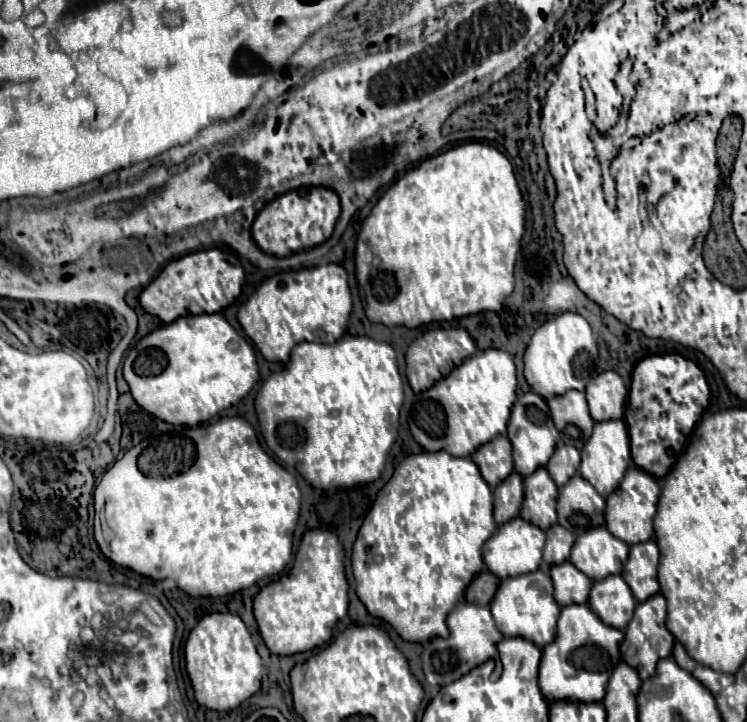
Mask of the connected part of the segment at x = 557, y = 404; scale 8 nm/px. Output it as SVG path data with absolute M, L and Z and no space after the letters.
M568 390L566 394L548 398L548 408L554 420L554 426L558 428L562 440L570 446L576 446L582 450L584 442L592 434L592 418L588 414L588 404L584 398L584 392Z

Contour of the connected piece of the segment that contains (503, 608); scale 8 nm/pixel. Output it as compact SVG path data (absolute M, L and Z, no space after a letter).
M536 570L530 574L522 574L520 578L506 578L498 584L498 590L490 602L490 610L494 612L496 628L504 636L522 636L524 640L534 642L536 646L546 646L556 636L556 622L560 608L552 596L554 588L550 576L544 570Z

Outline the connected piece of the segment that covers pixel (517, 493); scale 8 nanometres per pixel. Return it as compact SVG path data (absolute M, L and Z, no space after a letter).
M512 472L500 486L494 490L494 520L504 524L520 514L520 502L524 498L522 476Z

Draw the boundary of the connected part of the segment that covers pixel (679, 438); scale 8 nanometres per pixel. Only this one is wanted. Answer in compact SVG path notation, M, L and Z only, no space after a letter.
M680 354L648 356L640 360L632 370L632 386L624 412L634 464L656 478L664 478L684 448L684 438L688 438L692 426L696 426L704 414L708 398L708 382L692 360Z

